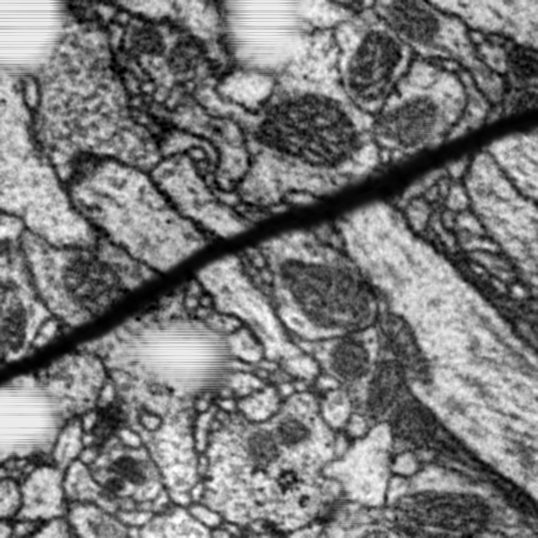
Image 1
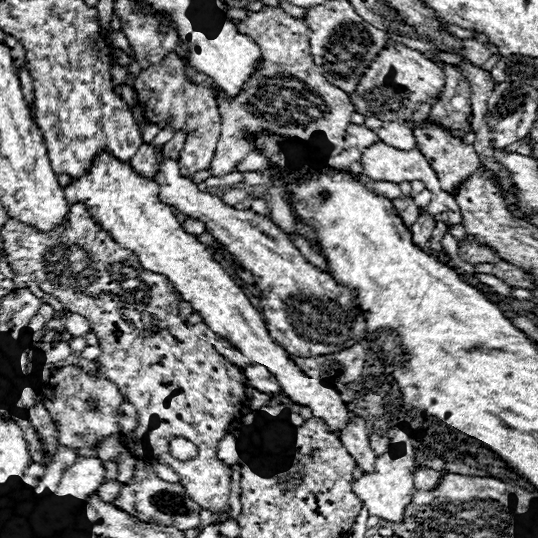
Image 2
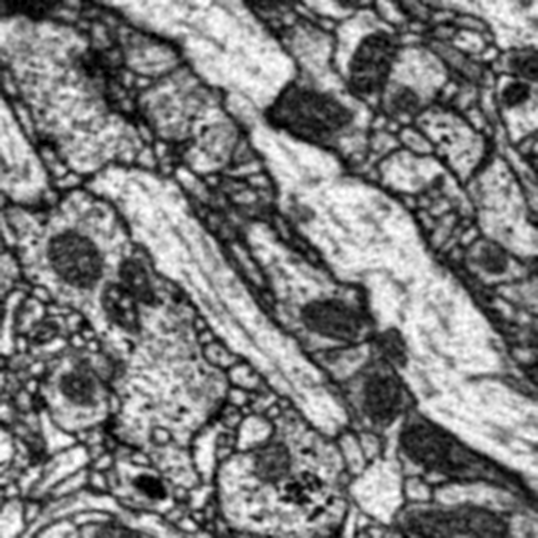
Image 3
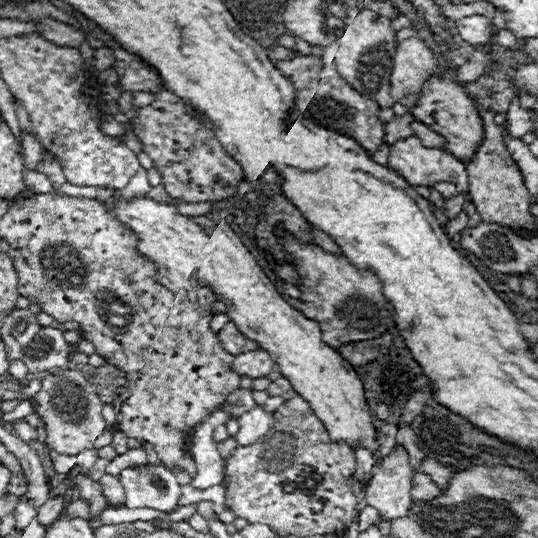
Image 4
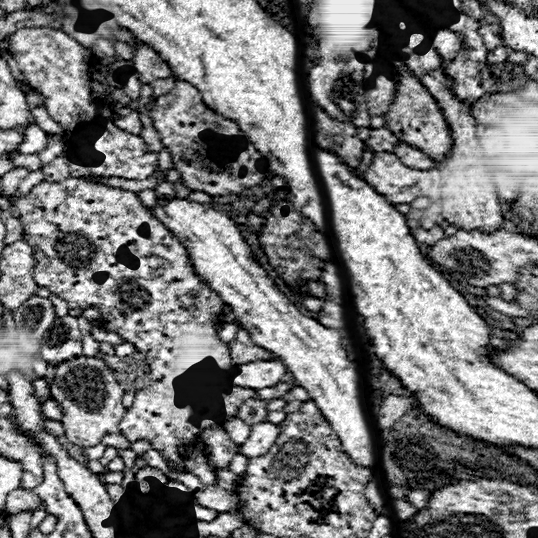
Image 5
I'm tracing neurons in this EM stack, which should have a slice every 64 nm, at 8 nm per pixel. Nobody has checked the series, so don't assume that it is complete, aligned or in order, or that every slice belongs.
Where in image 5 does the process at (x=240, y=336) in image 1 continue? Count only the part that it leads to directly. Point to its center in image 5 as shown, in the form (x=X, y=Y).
(x=259, y=376)

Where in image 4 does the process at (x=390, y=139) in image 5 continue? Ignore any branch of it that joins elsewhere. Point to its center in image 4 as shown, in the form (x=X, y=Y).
(x=397, y=130)

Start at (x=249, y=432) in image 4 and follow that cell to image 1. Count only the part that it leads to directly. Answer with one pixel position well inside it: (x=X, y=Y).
(x=258, y=408)

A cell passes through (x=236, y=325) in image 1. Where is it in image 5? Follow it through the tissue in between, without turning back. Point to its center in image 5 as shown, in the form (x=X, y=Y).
(x=243, y=351)

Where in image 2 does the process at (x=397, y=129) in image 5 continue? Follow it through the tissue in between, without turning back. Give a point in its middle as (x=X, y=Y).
(x=455, y=161)

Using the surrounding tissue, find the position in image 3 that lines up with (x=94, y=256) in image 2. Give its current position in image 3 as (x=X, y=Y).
(x=104, y=251)

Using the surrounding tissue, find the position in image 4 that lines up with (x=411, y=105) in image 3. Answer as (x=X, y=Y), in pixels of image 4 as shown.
(x=417, y=94)

